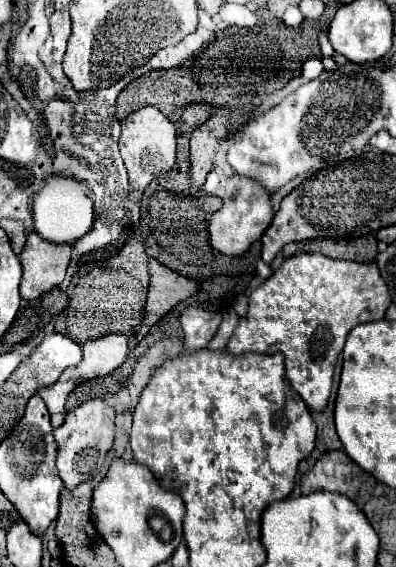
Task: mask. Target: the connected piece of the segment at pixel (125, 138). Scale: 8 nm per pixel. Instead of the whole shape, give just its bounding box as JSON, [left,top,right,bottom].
[120,107,176,171]

